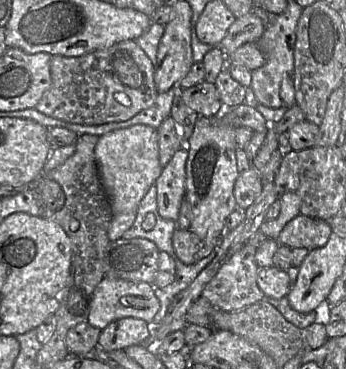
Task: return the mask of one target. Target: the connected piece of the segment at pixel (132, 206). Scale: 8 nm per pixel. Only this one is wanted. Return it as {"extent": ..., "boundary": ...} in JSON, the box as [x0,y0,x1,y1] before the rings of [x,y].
{"extent":[95,124,162,242],"boundary":[[[137,124],[109,132],[99,138],[95,159],[111,206],[112,220],[108,237],[114,242],[122,238],[123,233],[133,225],[141,200],[162,172],[157,129]]]}

